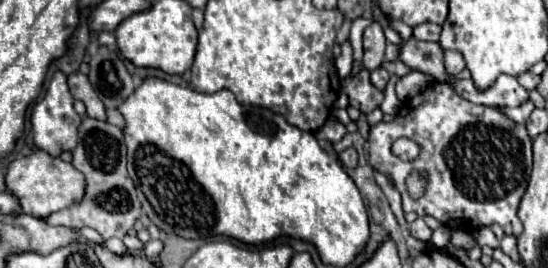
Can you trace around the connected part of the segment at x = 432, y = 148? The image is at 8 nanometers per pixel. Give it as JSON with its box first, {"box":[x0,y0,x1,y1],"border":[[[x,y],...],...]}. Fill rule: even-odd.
{"box":[368,83,532,237],"border":[[[432,83],[420,95],[404,101],[396,119],[374,125],[368,143],[370,165],[374,171],[392,179],[402,195],[406,213],[414,211],[418,217],[436,217],[448,229],[472,231],[498,223],[506,235],[518,237],[522,233],[516,211],[532,171],[532,141],[524,125],[510,121],[496,107],[474,105],[462,99],[452,85]],[[398,137],[420,143],[422,155],[414,161],[398,159],[390,149]],[[412,171],[426,177],[426,191],[420,199],[412,199],[406,187]]]}

